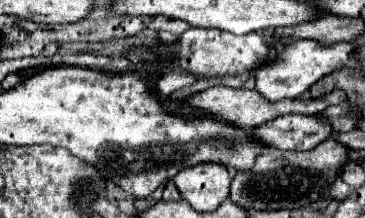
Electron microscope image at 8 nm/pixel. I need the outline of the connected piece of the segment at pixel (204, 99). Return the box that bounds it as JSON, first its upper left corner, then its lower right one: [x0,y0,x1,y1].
[188,86,346,128]

